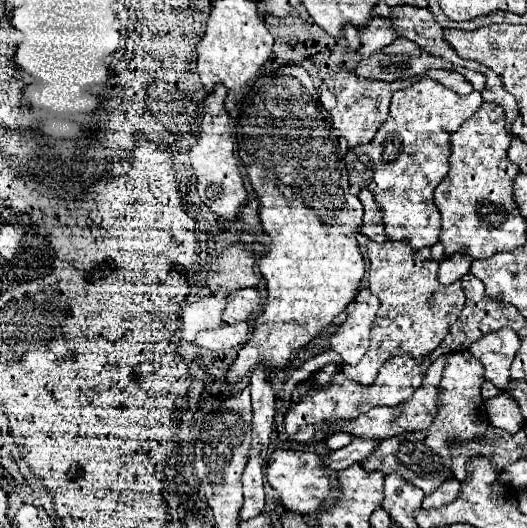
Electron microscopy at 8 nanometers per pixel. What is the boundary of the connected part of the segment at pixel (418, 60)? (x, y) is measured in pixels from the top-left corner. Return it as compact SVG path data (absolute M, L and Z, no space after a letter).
M396 38L392 44L388 44L386 48L382 50L376 50L370 58L364 58L358 62L356 66L356 74L358 76L364 76L368 80L384 80L384 82L394 82L394 80L402 80L402 78L410 78L410 76L416 76L416 74L422 74L430 68L444 68L444 70L456 70L460 72L464 78L468 78L468 82L474 86L474 90L482 90L484 84L486 84L486 78L484 74L478 74L478 72L472 72L472 70L466 70L462 66L454 66L450 64L448 60L444 58L438 58L438 56L430 56L428 52L424 52L420 46L412 44L410 40L404 40L404 38Z

